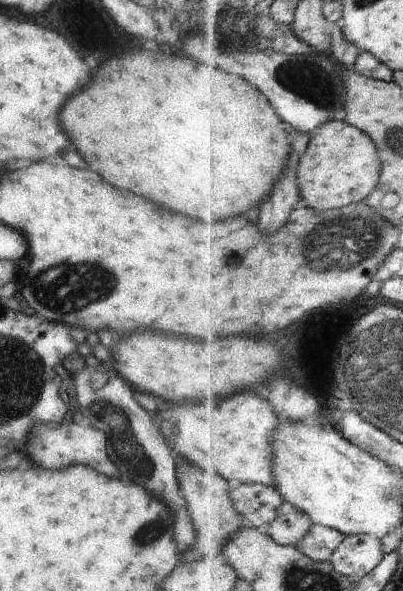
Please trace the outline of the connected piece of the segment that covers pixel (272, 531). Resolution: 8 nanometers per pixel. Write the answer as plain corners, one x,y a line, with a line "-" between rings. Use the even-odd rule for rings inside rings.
286,501
279,519
265,530
277,540
277,543
299,547
314,525
312,516

